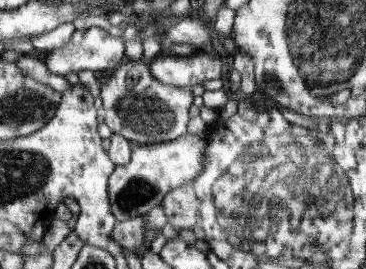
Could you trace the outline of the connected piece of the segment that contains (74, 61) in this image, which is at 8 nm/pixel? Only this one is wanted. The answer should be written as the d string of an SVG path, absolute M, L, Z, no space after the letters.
M92 26L84 30L74 30L70 40L62 48L54 49L48 54L38 56L51 73L65 76L71 71L94 71L98 75L115 71L119 64L126 61L125 42L101 27Z

